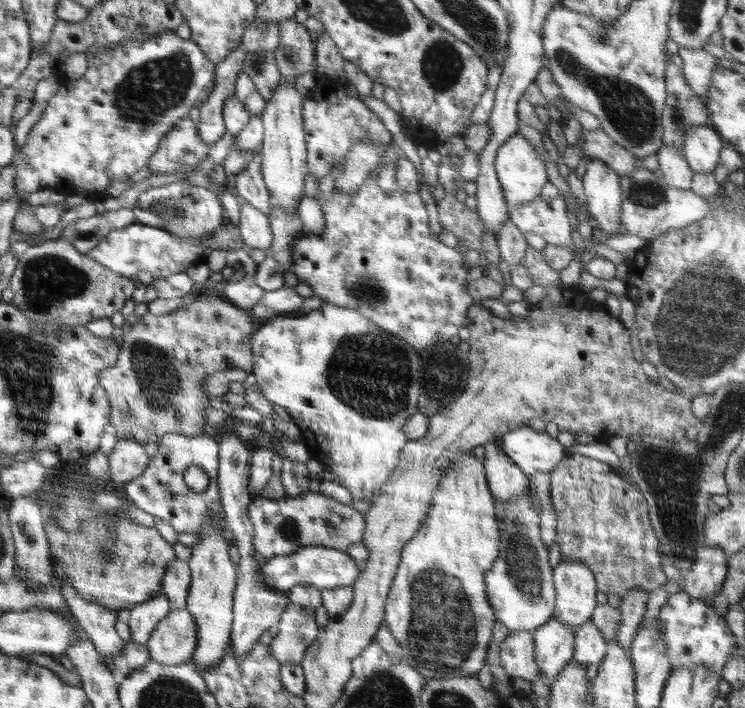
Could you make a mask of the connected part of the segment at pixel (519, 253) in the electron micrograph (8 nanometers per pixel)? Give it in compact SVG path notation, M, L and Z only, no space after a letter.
M510 218L503 222L496 237L501 260L506 262L510 268L520 265L529 244Z

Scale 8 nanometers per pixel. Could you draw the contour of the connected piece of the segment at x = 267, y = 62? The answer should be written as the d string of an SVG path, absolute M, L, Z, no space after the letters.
M273 51L245 52L240 70L255 82L258 92L265 98L265 102L268 102L281 78Z

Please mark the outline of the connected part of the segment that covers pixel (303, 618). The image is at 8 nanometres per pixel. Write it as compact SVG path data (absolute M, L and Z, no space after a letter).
M288 603L277 624L279 631L269 644L272 656L280 664L299 663L308 647L316 640L320 628L311 606Z

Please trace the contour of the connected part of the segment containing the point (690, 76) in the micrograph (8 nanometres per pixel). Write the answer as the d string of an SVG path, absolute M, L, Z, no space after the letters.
M680 48L679 56L683 60L683 72L686 83L698 97L704 97L710 86L714 70L721 67L716 56L708 51L696 48Z

